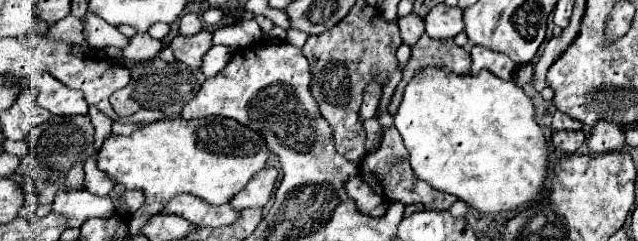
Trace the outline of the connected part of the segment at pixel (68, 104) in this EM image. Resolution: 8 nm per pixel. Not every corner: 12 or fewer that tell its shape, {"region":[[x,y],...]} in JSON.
{"region":[[35,74],[37,102],[53,116],[85,116],[79,90]]}

